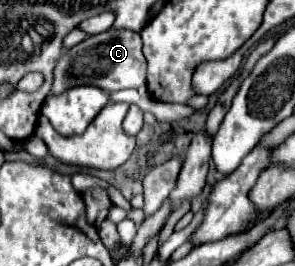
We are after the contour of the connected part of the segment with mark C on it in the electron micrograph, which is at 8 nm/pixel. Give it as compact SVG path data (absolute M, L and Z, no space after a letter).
M104 31L92 35L72 49L64 51L54 67L54 81L50 95L60 95L72 87L92 85L102 91L120 91L120 89L138 89L146 85L146 63L142 55L140 33L134 31Z

